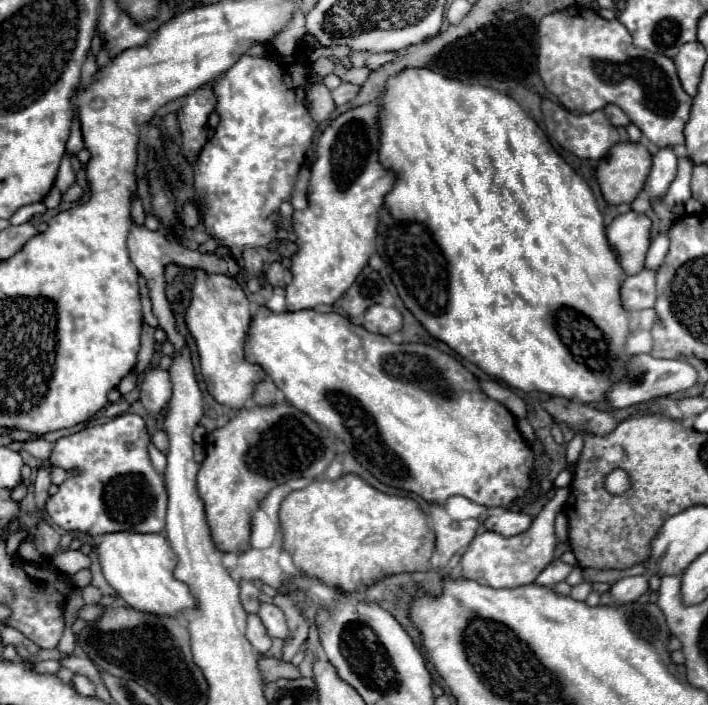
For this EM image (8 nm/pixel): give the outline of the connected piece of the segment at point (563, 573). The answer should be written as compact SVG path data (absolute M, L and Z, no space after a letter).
M556 560L554 564L550 564L550 566L546 566L542 570L542 574L536 578L536 584L540 584L540 586L554 586L556 582L562 582L570 572L572 572L572 566L564 564L562 560Z

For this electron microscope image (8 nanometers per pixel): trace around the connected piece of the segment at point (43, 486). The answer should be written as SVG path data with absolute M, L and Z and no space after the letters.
M44 464L38 468L38 474L36 474L36 480L34 480L34 494L36 494L36 504L38 506L44 506L44 502L48 500L48 488L52 486L52 480L50 480L50 466Z

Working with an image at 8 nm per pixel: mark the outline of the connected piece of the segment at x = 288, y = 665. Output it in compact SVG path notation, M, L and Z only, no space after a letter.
M260 658L258 666L264 676L264 682L276 682L280 678L286 678L286 680L300 678L300 670L292 662L284 662L276 658Z

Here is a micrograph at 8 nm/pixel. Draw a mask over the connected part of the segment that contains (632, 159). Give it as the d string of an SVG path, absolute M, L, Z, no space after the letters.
M618 142L600 160L596 180L608 204L632 204L650 172L652 156L638 142Z

